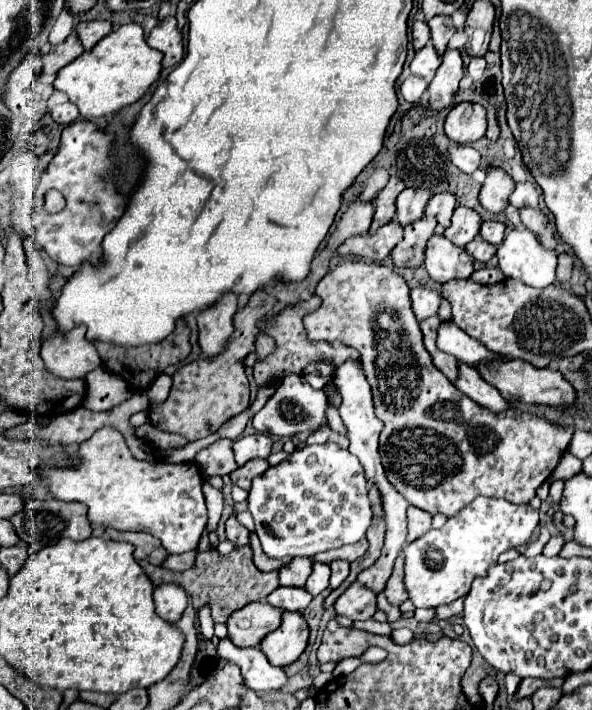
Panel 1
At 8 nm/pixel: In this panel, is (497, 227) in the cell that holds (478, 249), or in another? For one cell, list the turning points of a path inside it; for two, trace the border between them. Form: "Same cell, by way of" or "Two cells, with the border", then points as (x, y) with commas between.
Two cells, with the border (478, 235), (482, 240), (486, 240), (486, 242), (489, 242), (490, 244), (493, 244), (497, 247)

